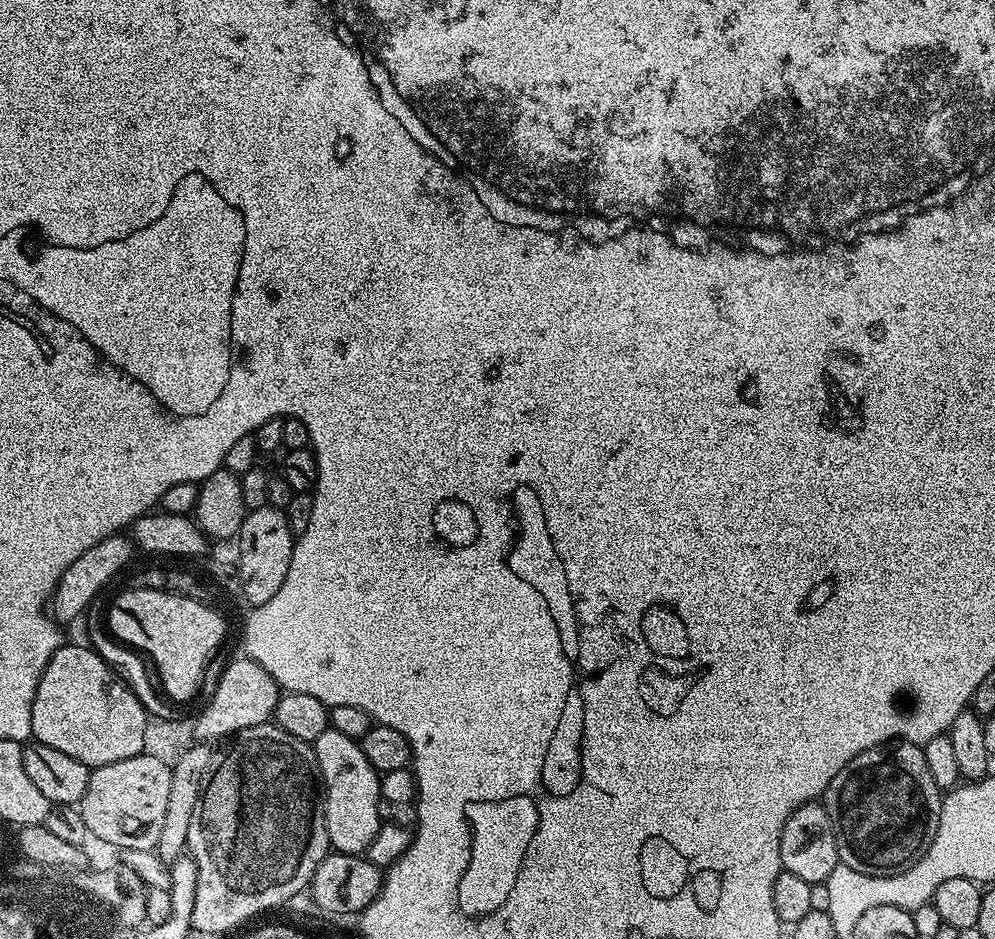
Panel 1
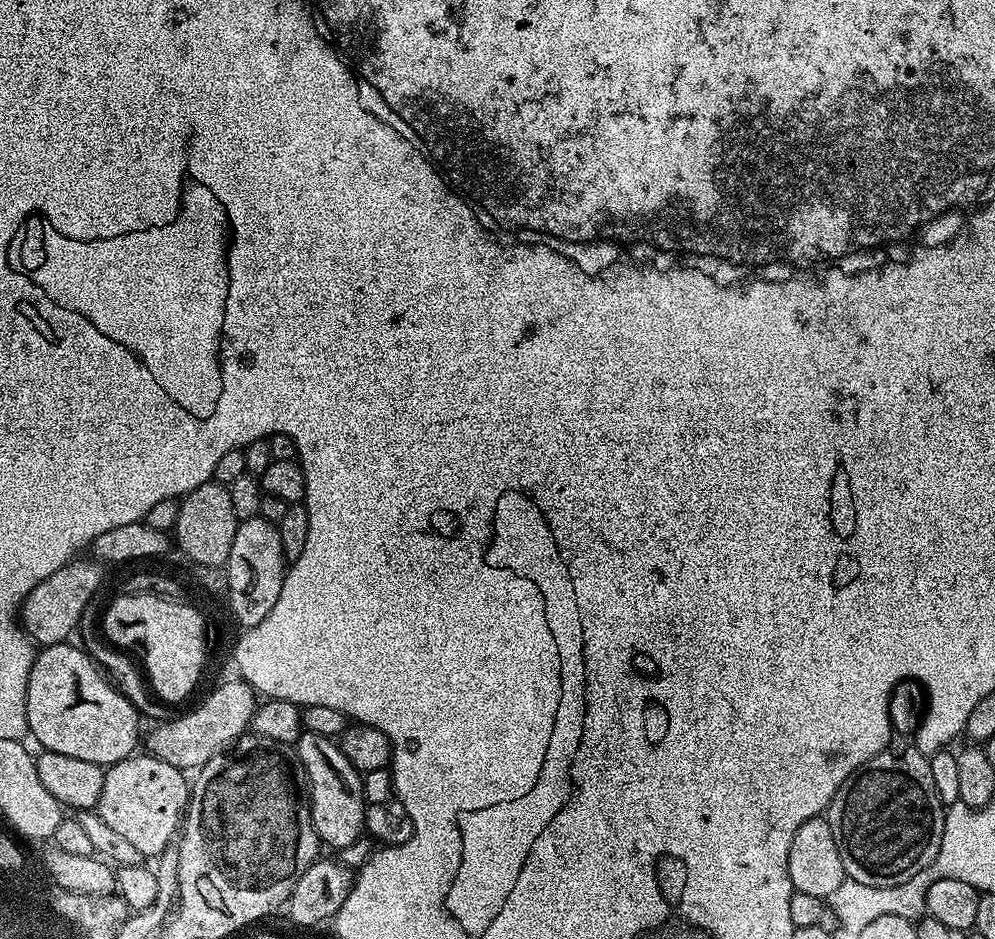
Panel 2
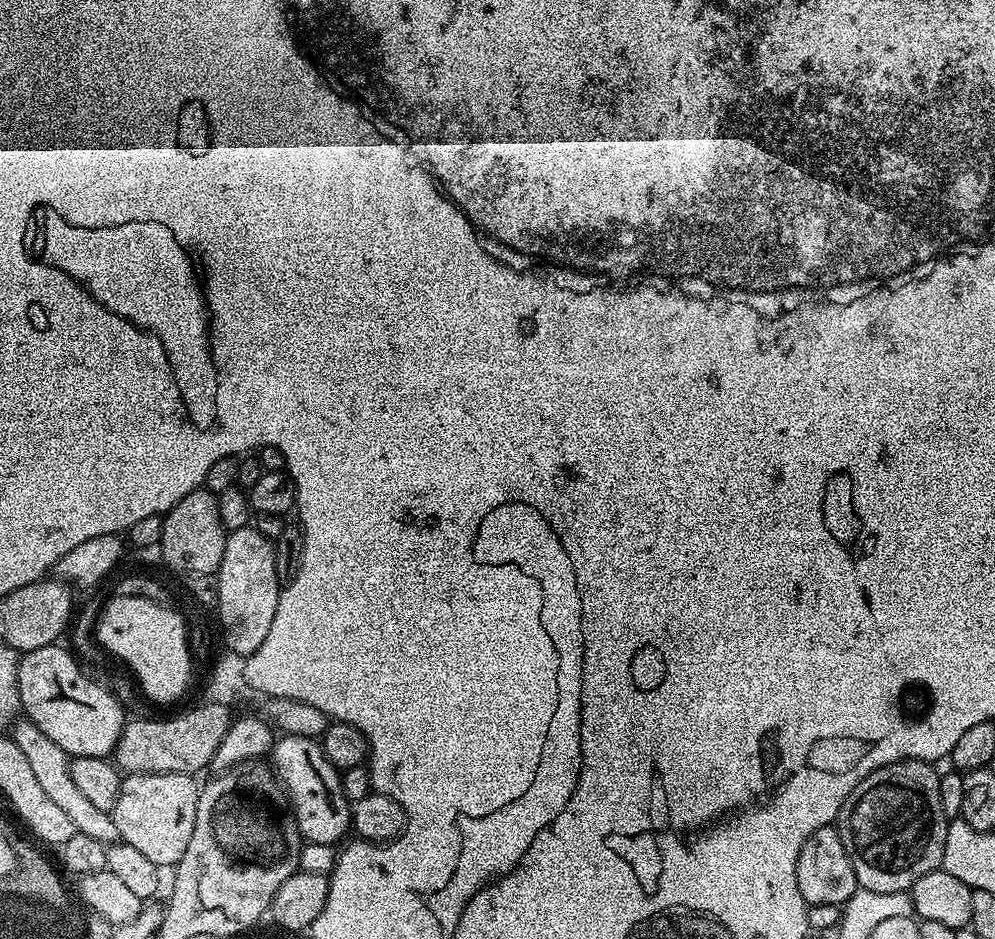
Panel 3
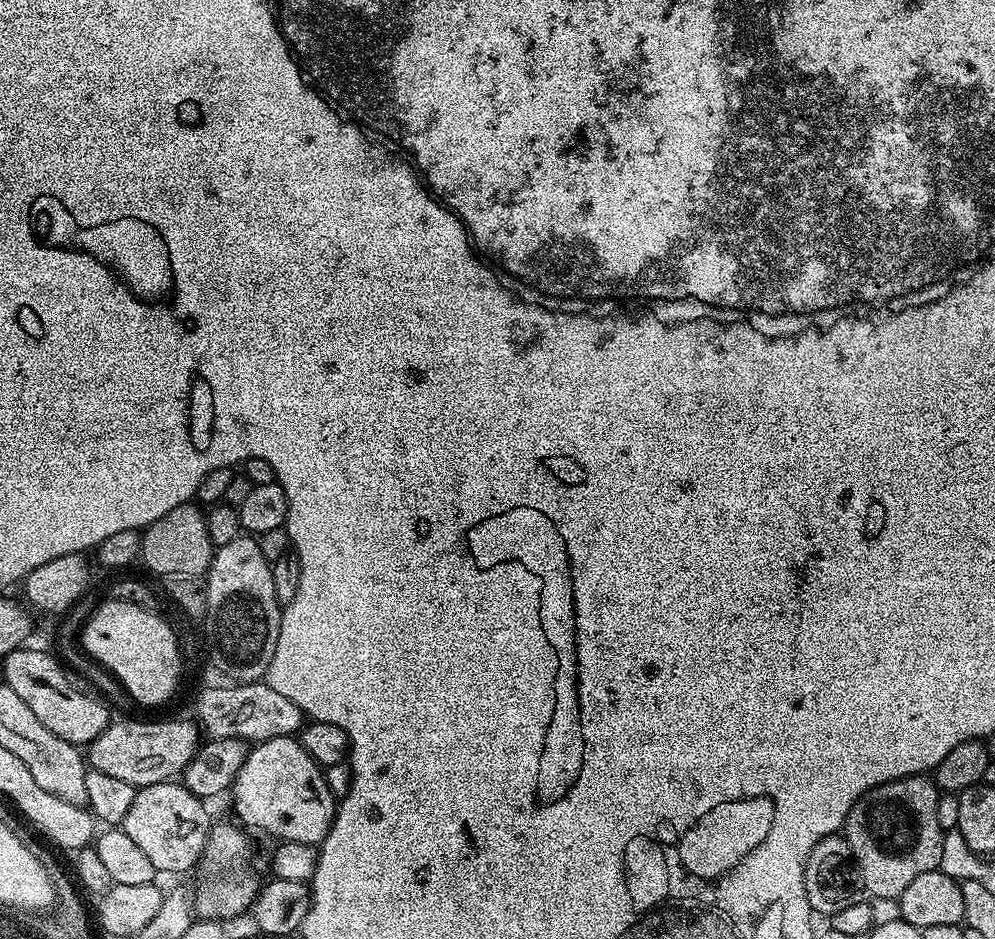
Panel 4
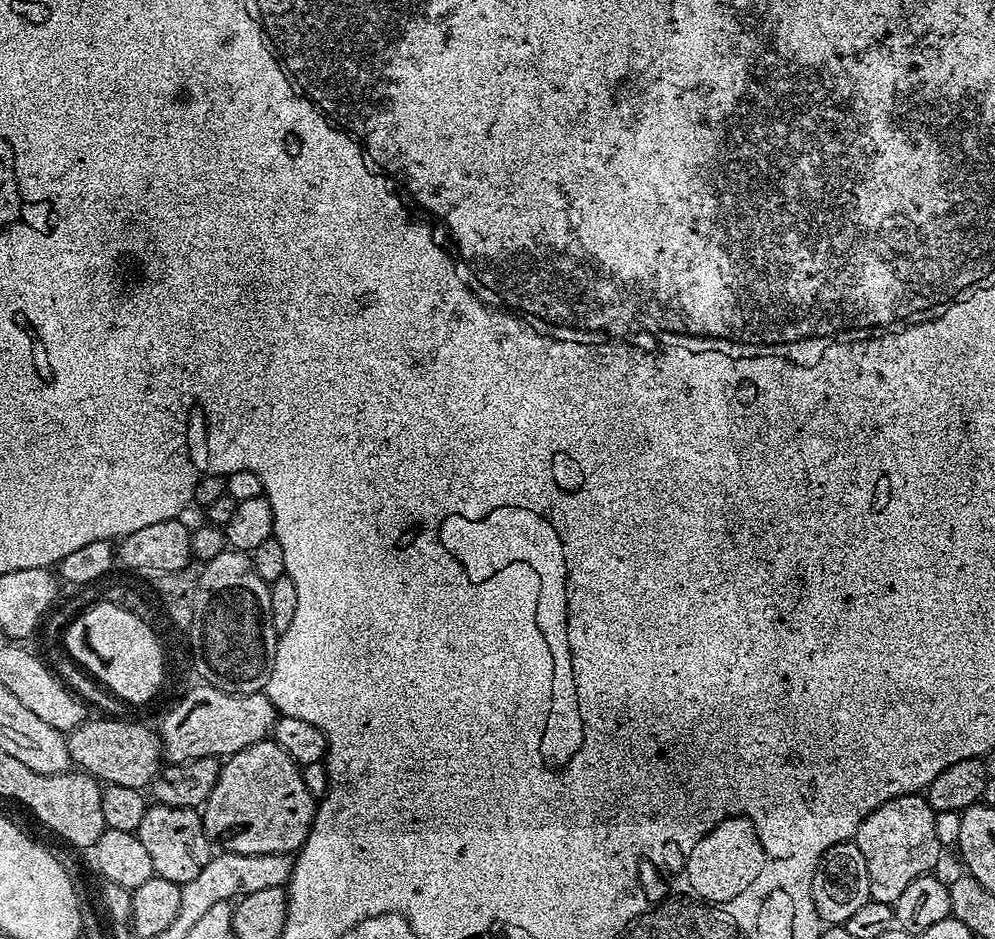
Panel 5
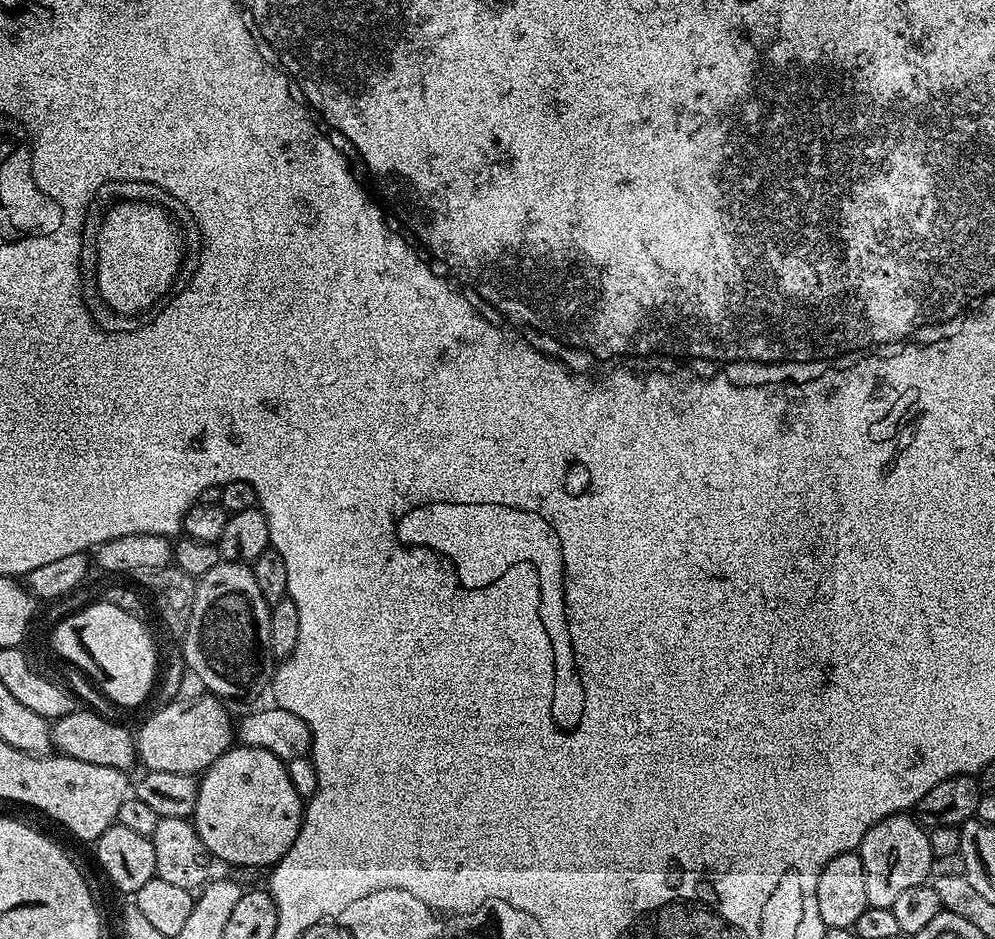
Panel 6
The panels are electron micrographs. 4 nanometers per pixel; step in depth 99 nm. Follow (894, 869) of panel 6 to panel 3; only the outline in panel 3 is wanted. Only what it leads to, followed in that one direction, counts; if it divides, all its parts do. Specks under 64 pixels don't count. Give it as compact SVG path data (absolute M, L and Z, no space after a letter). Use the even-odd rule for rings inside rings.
M899 760L874 770L842 802L834 826L846 846L846 854L854 866L856 883L878 894L907 893L922 874L941 867L944 839L948 833L946 817L940 805L940 776L931 763L922 760Z

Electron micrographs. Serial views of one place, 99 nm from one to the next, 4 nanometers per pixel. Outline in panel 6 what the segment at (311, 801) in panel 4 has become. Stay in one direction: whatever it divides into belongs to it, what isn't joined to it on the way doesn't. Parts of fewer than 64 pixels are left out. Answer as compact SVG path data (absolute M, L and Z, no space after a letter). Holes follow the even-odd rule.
M233 746L203 772L199 781L196 808L190 819L196 825L198 838L202 838L209 857L216 859L217 856L228 864L241 864L244 868L267 869L275 866L286 850L294 846L294 838L298 838L300 823L304 821L305 801L290 782L287 763L270 754L270 750Z

